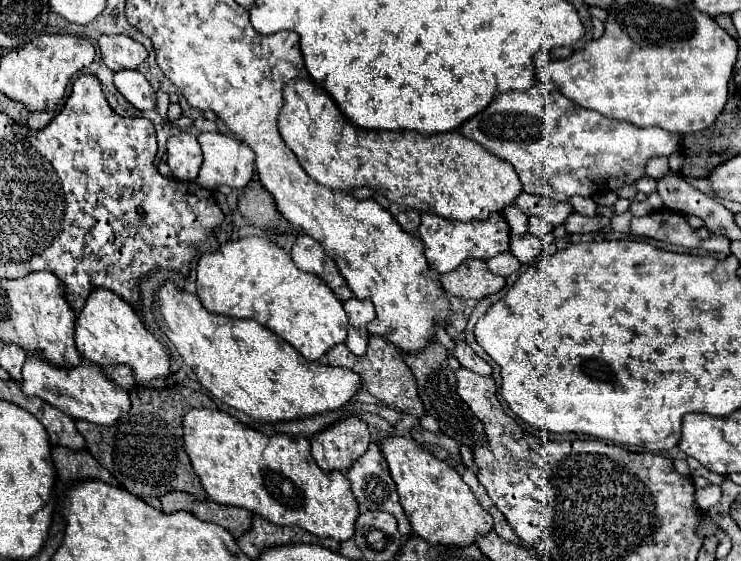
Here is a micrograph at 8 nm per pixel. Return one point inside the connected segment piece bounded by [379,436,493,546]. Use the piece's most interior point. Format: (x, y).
(440, 508)

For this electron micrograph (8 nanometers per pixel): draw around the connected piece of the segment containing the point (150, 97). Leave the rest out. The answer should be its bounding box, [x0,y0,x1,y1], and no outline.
[115,70,155,110]

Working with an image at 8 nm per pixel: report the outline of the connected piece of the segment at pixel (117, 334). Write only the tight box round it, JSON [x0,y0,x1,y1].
[75,288,169,388]

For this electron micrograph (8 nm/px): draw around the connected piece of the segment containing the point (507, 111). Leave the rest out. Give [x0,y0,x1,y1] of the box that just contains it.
[459,82,681,202]

